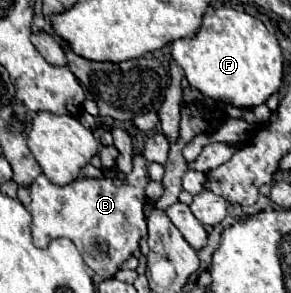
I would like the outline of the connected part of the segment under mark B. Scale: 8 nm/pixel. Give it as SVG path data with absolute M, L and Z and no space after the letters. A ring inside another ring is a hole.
M136 153L132 157L132 173L126 179L112 177L82 178L68 185L54 185L46 175L40 175L30 185L32 203L28 207L32 215L32 239L36 247L46 247L52 239L70 239L84 257L84 263L102 275L114 277L118 267L138 249L142 233L146 229L144 189L150 181L148 161Z

